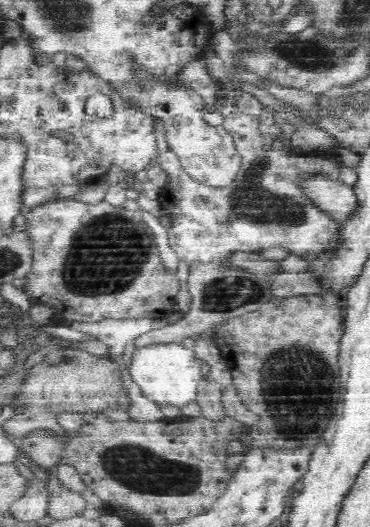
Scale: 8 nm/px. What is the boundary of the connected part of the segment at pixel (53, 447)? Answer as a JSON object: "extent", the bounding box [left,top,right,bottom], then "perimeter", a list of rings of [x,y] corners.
{"extent":[17,429,62,471],"perimeter":[[[39,429],[21,438],[17,446],[34,464],[53,471],[62,455],[62,444],[49,431]]]}

